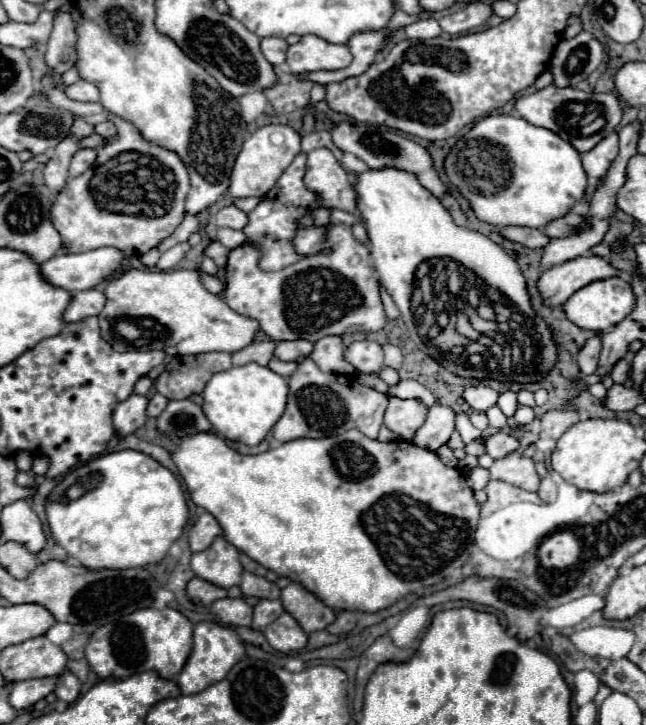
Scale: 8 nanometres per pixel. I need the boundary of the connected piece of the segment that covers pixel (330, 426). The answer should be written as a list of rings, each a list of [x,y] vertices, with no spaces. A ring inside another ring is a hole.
[[[307,357],[293,375],[287,377],[289,399],[287,409],[273,427],[273,437],[279,443],[293,441],[299,437],[331,437],[345,433],[347,429],[359,429],[363,435],[377,439],[379,427],[383,423],[383,413],[387,407],[387,395],[361,385],[351,375],[323,373],[311,357]]]

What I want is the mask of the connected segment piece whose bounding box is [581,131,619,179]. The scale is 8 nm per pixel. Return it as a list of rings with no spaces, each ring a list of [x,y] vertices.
[[[613,131],[607,137],[603,137],[603,141],[599,141],[591,151],[583,153],[581,161],[587,177],[601,179],[607,173],[611,161],[617,157],[617,151],[619,151],[619,141],[617,141],[617,133]]]

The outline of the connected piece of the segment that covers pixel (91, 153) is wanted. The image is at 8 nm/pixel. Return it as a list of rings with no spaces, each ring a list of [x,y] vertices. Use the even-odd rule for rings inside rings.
[[[79,149],[73,159],[71,159],[71,165],[69,165],[69,177],[77,177],[81,175],[83,171],[87,171],[93,161],[97,157],[97,151],[95,149]]]

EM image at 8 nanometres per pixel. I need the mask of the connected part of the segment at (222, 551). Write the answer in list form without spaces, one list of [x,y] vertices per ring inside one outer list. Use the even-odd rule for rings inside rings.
[[[221,535],[213,541],[209,549],[193,553],[191,569],[197,577],[225,589],[239,585],[243,573],[243,567],[239,563],[239,551],[229,545]]]

